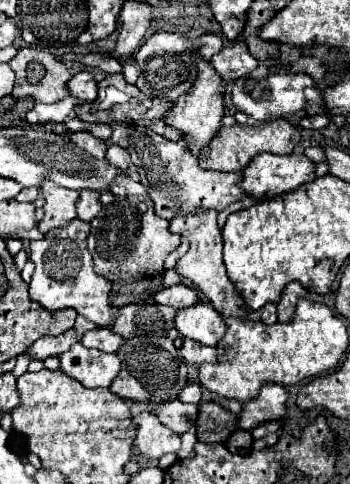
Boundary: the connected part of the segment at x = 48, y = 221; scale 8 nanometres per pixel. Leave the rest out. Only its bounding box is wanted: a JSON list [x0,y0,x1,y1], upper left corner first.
[39,182,79,234]

